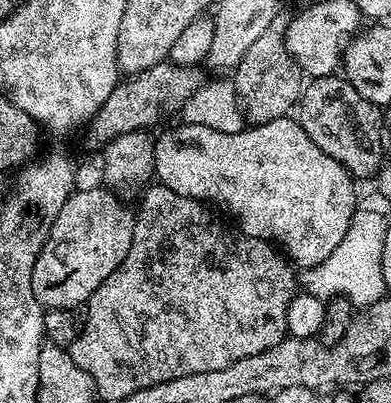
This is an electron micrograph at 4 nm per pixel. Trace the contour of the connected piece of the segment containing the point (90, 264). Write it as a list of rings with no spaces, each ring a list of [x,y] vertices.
[[[105,186],[76,190],[64,202],[64,210],[56,214],[36,266],[32,266],[32,294],[36,294],[43,309],[81,309],[104,278],[128,258],[136,216],[118,196],[117,191]]]

